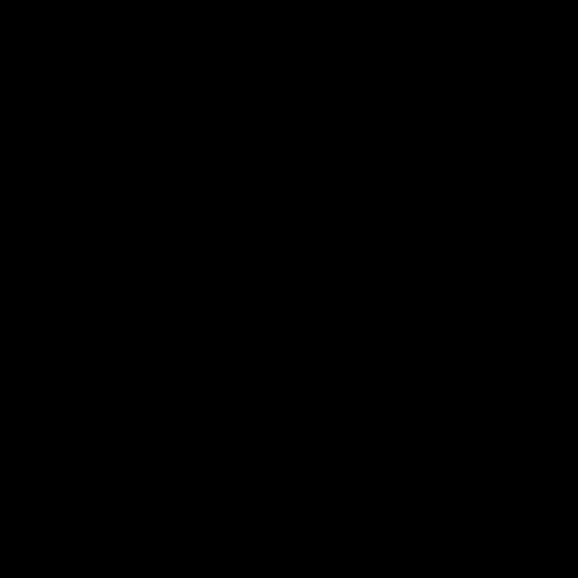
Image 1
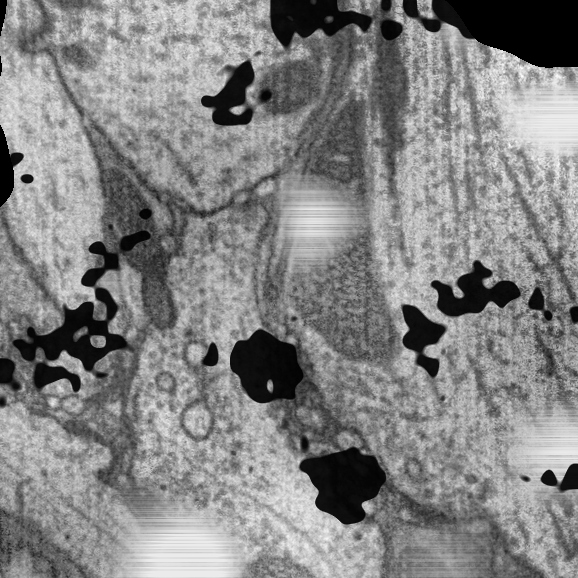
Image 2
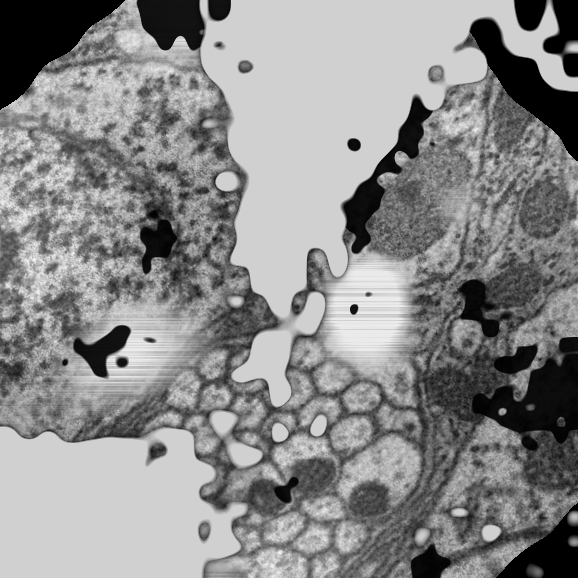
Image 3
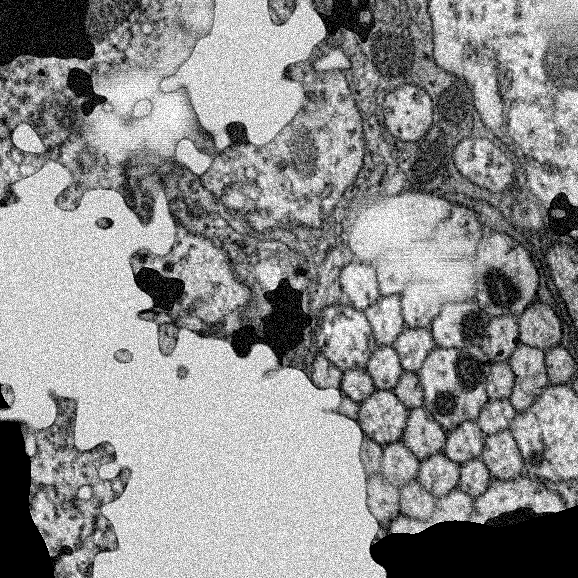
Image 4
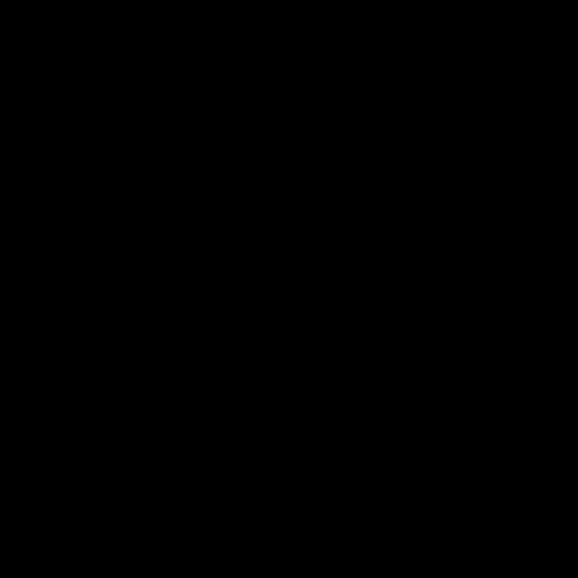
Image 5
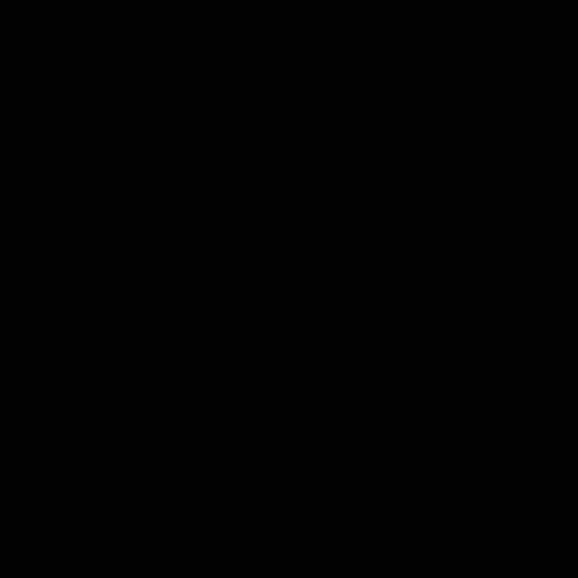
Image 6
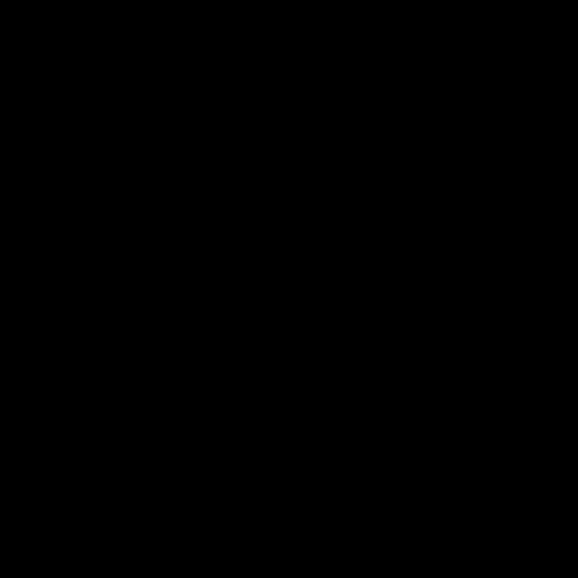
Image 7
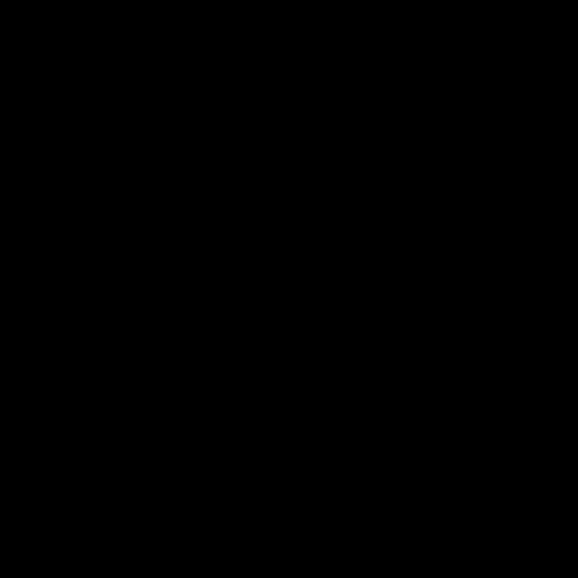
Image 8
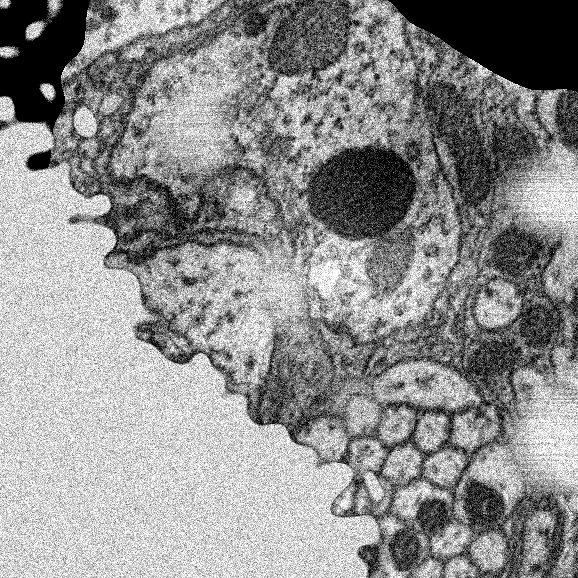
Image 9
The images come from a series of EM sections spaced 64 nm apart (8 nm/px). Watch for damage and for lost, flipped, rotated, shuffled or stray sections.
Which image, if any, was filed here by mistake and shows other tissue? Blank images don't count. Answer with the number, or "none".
2

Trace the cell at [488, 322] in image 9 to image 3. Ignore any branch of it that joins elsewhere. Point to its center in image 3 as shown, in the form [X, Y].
[465, 335]

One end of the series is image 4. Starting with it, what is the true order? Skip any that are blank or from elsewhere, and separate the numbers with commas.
4, 9, 3

